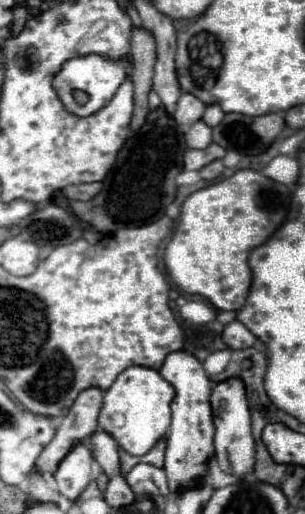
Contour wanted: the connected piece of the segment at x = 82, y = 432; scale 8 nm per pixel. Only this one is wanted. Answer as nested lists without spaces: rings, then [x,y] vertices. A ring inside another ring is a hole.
[[[84,390],[71,406],[69,414],[61,418],[57,434],[51,444],[37,458],[39,474],[55,474],[59,462],[81,442],[91,438],[97,430],[97,416],[101,410],[103,392],[101,390]]]

